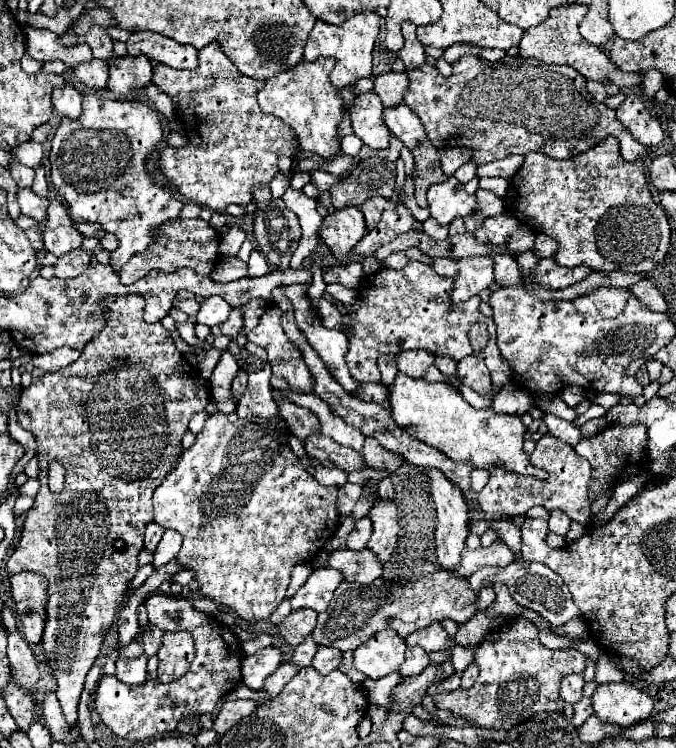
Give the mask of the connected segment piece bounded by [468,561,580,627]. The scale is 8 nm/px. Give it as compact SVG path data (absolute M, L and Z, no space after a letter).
M516 561L510 563L506 567L484 567L478 569L470 579L472 591L478 593L482 587L486 587L488 583L504 583L512 595L512 599L528 609L534 609L536 613L540 613L546 621L550 621L552 627L560 627L564 625L568 619L580 617L578 607L572 603L572 595L568 591L568 587L564 585L564 581L546 565L542 563L530 563L530 561Z

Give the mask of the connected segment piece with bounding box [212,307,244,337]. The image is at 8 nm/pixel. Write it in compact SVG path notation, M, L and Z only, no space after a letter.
M232 309L232 313L230 313L230 317L224 321L224 323L220 323L220 325L216 325L216 327L212 327L212 333L214 335L226 335L226 337L236 337L238 335L238 331L242 329L242 325L244 325L244 319L242 319L242 309Z

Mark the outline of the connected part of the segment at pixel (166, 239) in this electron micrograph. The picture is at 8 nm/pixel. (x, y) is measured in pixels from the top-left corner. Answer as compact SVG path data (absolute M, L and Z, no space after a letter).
M200 217L166 221L160 229L160 237L152 245L148 245L148 249L144 249L144 253L132 255L132 261L128 261L128 265L124 265L124 269L120 269L118 277L120 277L122 285L130 285L130 283L138 281L140 277L144 277L146 273L150 273L152 269L178 271L182 267L188 267L188 269L196 271L198 275L210 275L220 259L218 245L220 245L220 237Z

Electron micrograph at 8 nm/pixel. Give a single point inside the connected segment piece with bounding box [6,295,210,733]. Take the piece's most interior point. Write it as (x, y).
(115, 418)

